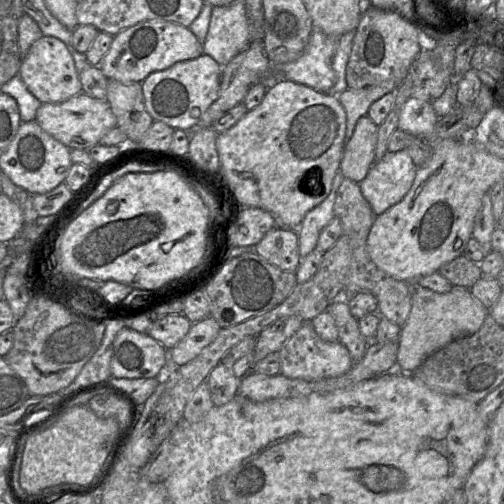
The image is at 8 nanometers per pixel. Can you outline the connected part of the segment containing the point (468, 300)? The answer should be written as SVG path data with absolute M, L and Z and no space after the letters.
M416 282L412 285L411 310L399 334L396 359L396 367L405 373L413 373L429 355L451 341L477 332L490 313L490 310L475 298L468 288L453 286L449 292L437 293L417 285Z

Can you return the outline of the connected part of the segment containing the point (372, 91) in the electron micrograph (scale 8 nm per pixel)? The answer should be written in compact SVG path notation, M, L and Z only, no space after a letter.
M382 82L362 89L347 88L338 94L337 97L347 115L344 146L352 137L358 119L367 115L371 104L385 94L394 92L398 86L395 82Z

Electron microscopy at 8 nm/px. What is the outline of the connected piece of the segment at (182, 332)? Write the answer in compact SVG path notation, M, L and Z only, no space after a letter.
M183 314L167 315L152 322L148 335L170 350L189 332L192 323Z

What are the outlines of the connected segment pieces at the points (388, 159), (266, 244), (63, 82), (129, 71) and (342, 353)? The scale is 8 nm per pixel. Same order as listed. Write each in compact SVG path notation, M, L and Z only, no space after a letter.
M407 149L389 152L376 160L359 184L372 211L379 216L403 199L411 188L417 172Z
M275 227L254 247L254 251L281 270L295 272L302 258L299 253L298 232Z
M42 36L31 46L21 61L18 74L42 104L60 103L82 93L82 83L70 47L52 36Z
M148 20L114 35L112 44L98 66L109 80L140 82L152 72L203 54L203 44L188 27L165 20Z
M304 322L278 351L281 374L293 379L319 380L337 377L346 373L354 364L348 349L339 341L321 339L310 322Z

